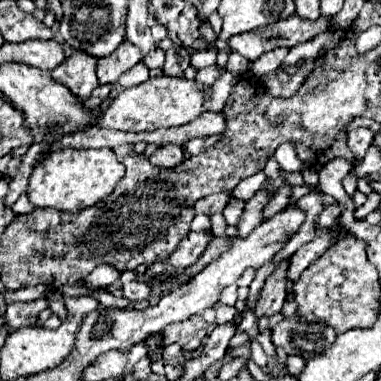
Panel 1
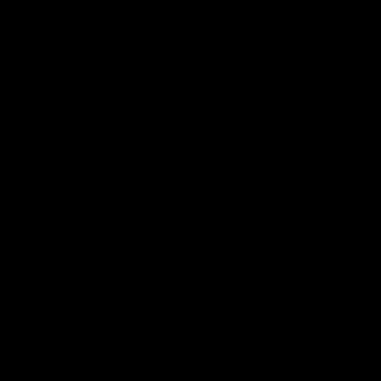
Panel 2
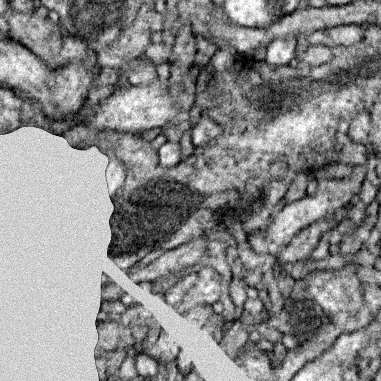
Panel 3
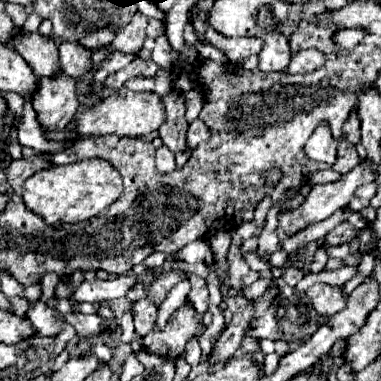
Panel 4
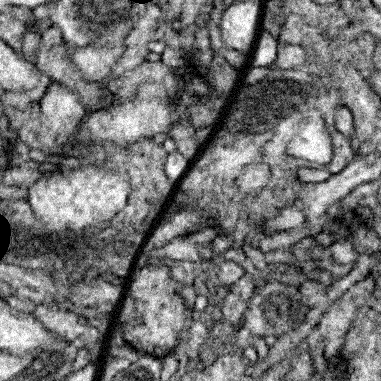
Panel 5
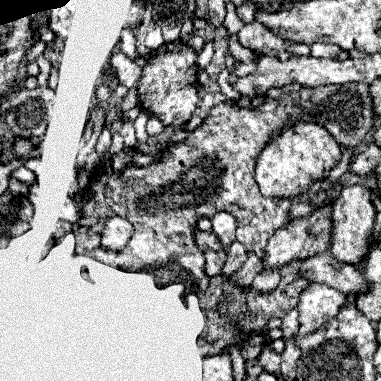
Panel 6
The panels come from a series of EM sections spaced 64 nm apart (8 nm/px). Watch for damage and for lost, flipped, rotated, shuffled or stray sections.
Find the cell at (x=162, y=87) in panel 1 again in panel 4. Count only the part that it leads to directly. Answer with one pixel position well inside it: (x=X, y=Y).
(x=127, y=115)

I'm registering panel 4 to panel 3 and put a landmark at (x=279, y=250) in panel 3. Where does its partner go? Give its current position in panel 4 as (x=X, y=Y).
(x=272, y=257)

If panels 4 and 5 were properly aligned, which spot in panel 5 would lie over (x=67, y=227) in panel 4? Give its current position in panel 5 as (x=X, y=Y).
(x=75, y=230)

